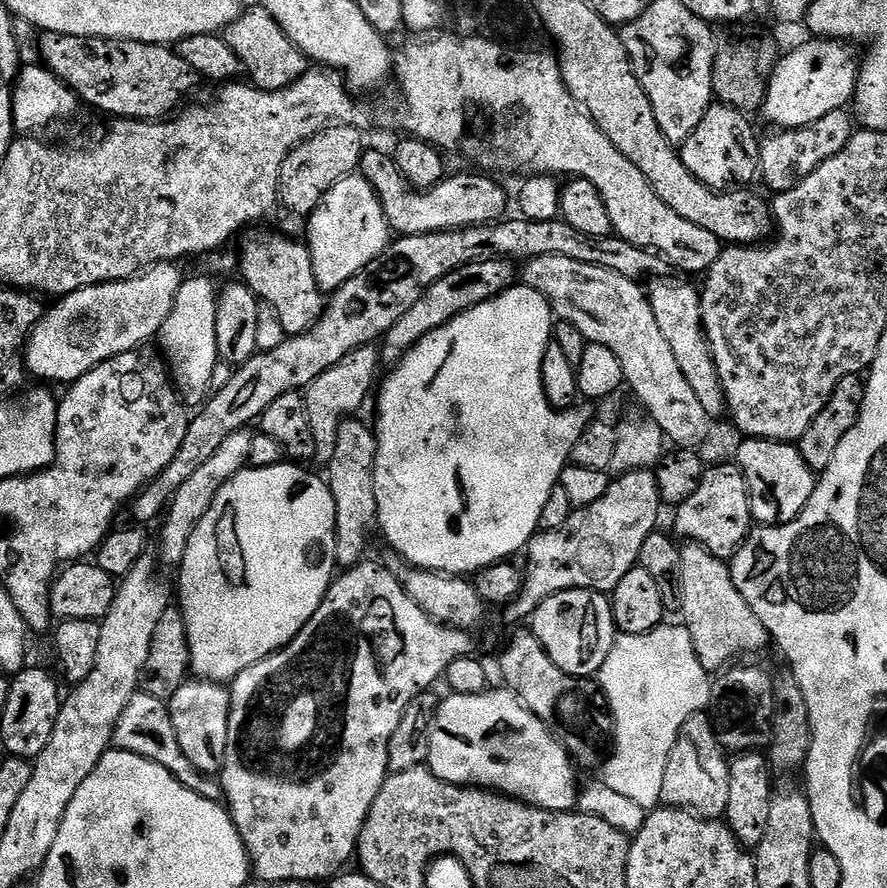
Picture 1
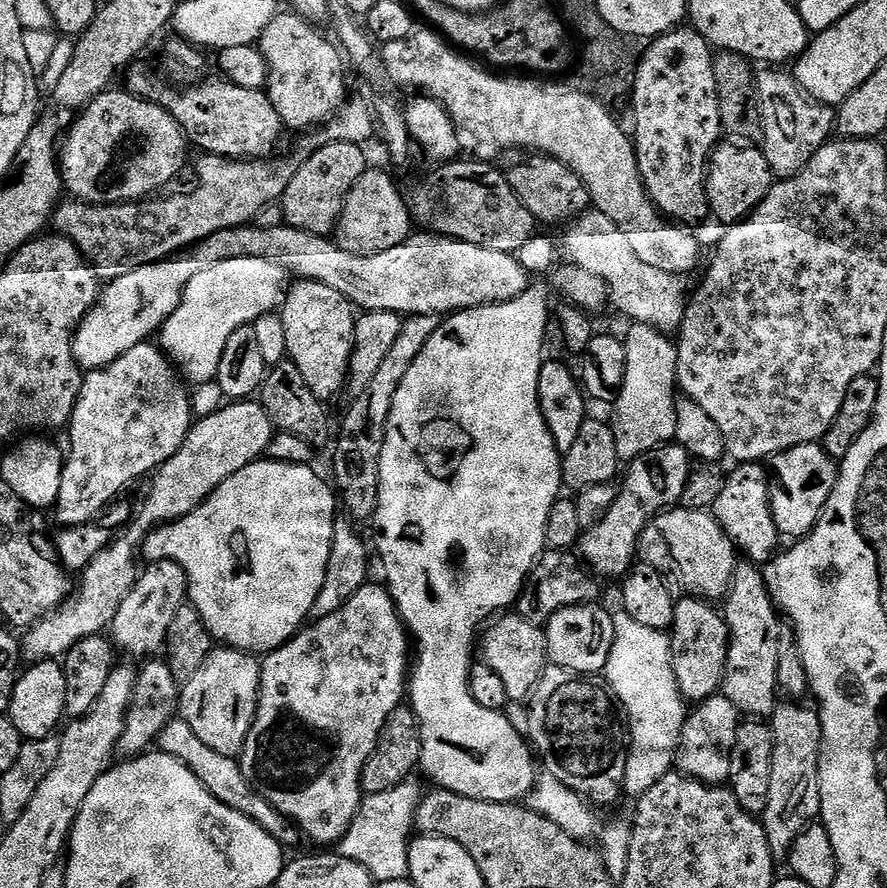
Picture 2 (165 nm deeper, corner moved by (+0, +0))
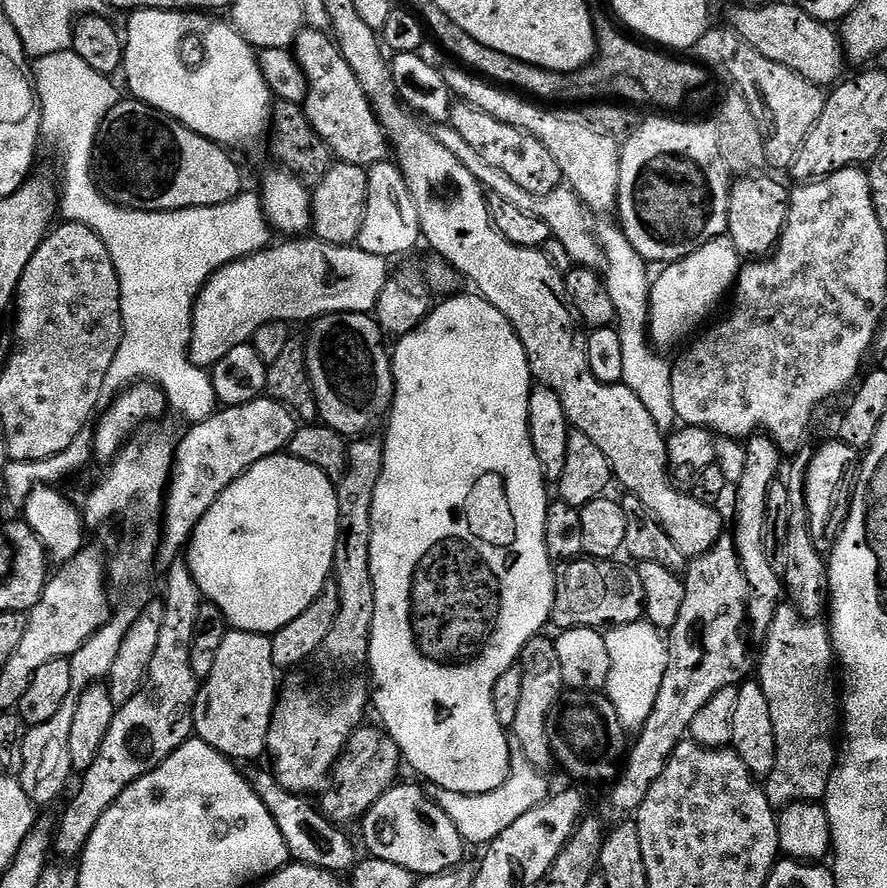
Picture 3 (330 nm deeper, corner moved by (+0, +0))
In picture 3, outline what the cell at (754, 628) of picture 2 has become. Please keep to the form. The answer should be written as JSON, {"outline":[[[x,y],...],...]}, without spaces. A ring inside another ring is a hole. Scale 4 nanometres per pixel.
{"outline":[[[757,434],[747,437],[744,444],[746,450],[746,466],[742,470],[742,478],[734,485],[736,492],[736,532],[734,539],[742,562],[746,582],[748,583],[748,615],[747,627],[757,638],[767,636],[770,622],[774,622],[774,614],[786,596],[786,589],[781,573],[774,563],[770,551],[770,525],[768,522],[768,495],[770,486],[777,483],[780,472],[782,453],[772,437]]]}

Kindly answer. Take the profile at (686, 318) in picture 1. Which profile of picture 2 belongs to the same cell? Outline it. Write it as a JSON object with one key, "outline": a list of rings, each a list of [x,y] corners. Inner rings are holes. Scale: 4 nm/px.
{"outline":[[[589,210],[571,221],[567,228],[568,233],[564,236],[564,244],[568,247],[567,259],[582,270],[590,270],[590,274],[602,278],[613,309],[616,307],[622,315],[629,316],[629,321],[648,324],[659,332],[679,333],[689,302],[680,285],[681,277],[642,262],[630,247],[630,238],[626,238],[626,234],[622,234],[606,214]]]}

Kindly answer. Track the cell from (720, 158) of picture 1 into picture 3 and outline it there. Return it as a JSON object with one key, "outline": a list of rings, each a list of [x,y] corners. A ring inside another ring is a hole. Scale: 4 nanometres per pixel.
{"outline":[[[744,174],[731,185],[727,235],[744,258],[764,258],[775,249],[788,217],[789,189],[765,174]]]}

